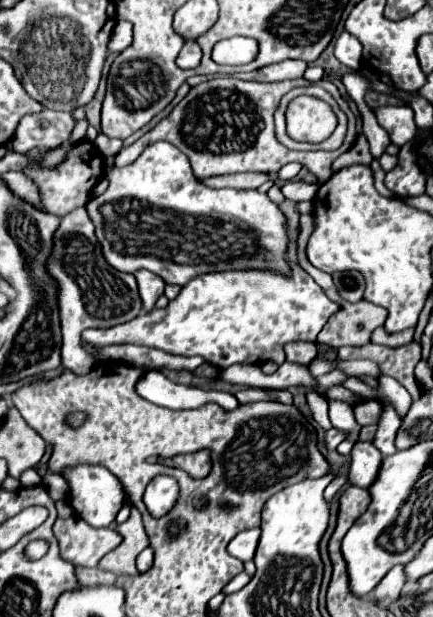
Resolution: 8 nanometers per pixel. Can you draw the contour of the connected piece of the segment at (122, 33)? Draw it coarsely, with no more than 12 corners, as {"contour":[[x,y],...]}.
{"contour":[[118,21],[109,50],[120,53],[133,40],[132,24]]}

